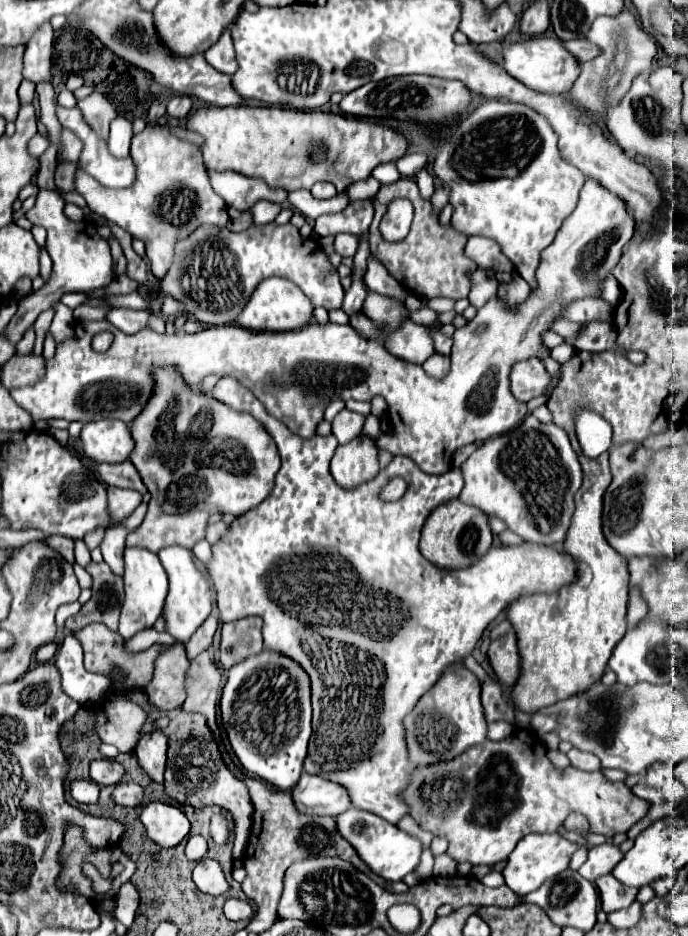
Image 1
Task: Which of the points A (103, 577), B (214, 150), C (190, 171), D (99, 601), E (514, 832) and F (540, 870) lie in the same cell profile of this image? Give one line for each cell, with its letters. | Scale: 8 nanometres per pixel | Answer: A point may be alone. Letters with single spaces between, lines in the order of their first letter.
A D
B
C
E
F

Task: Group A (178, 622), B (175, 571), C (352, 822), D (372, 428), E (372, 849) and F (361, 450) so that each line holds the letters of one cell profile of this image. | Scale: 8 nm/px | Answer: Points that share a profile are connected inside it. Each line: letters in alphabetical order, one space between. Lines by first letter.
A B
C E
D
F

